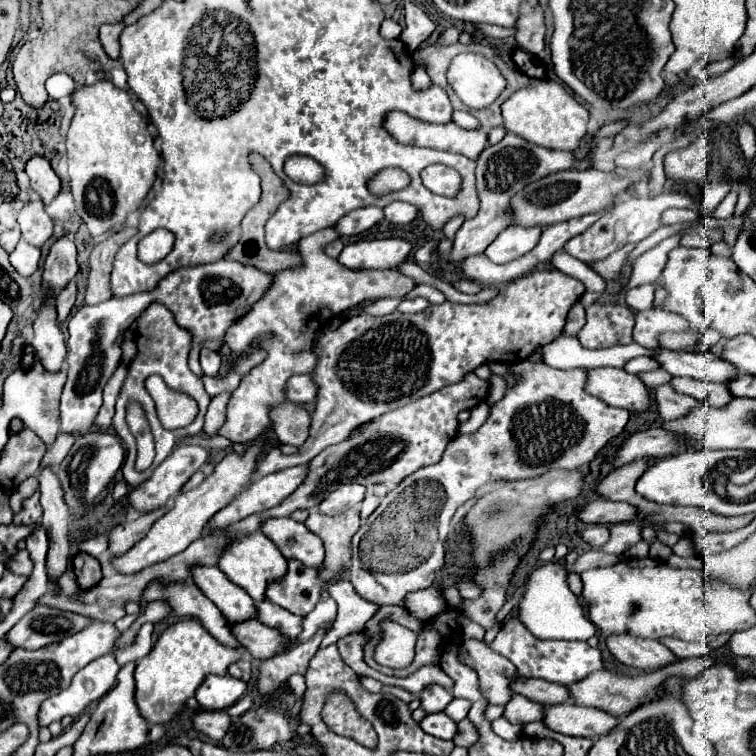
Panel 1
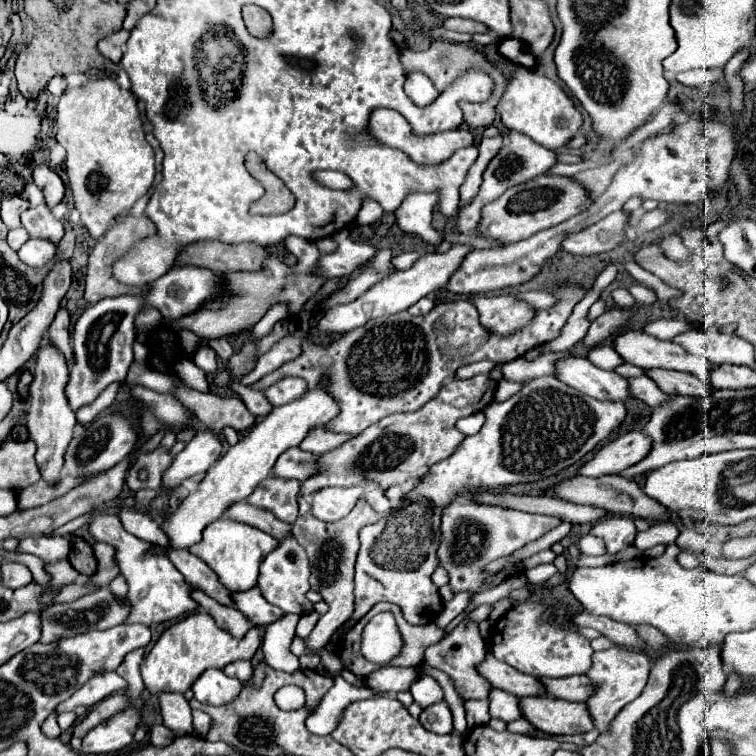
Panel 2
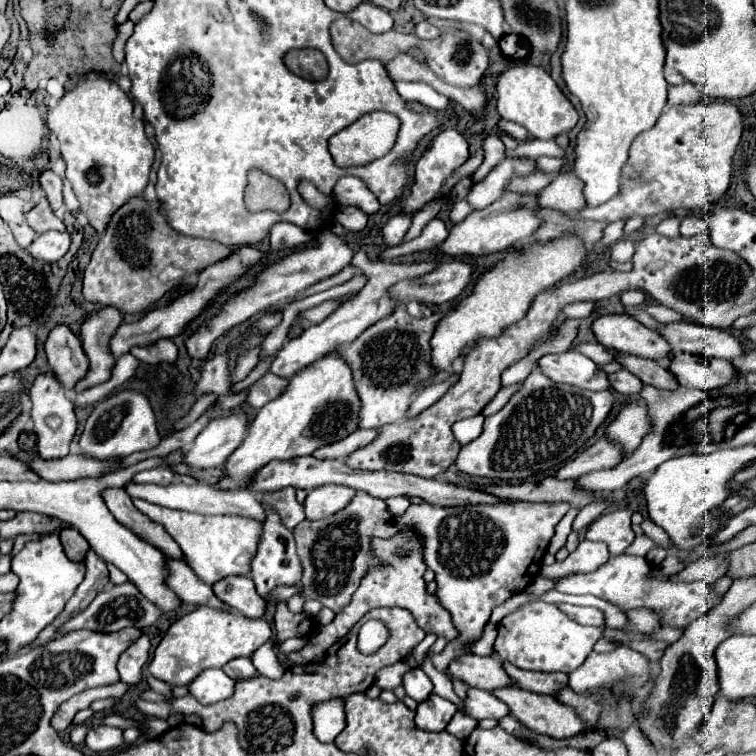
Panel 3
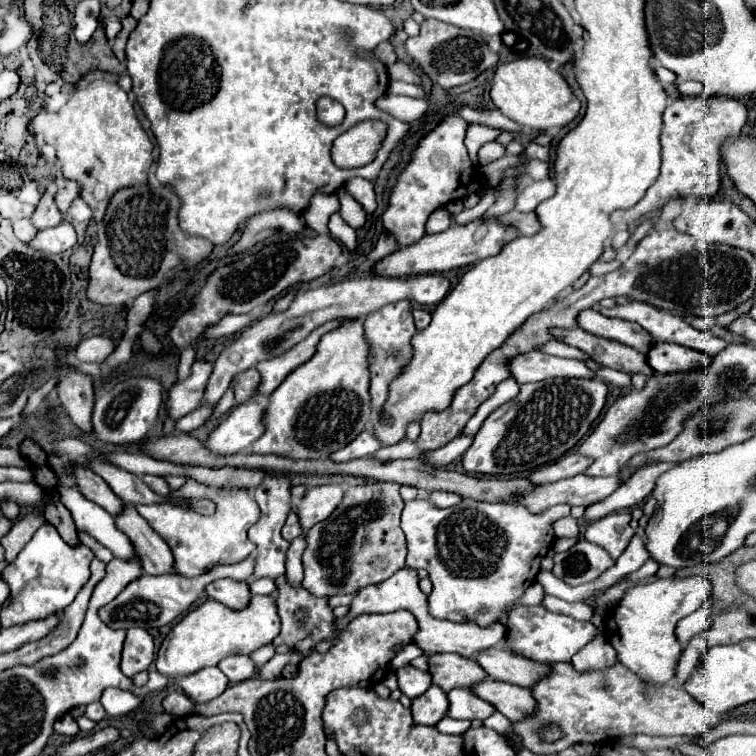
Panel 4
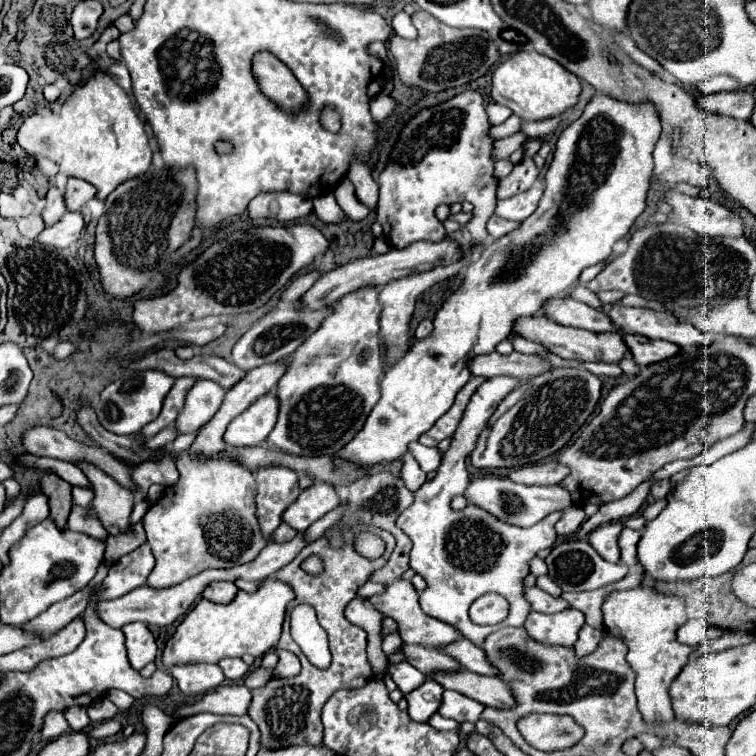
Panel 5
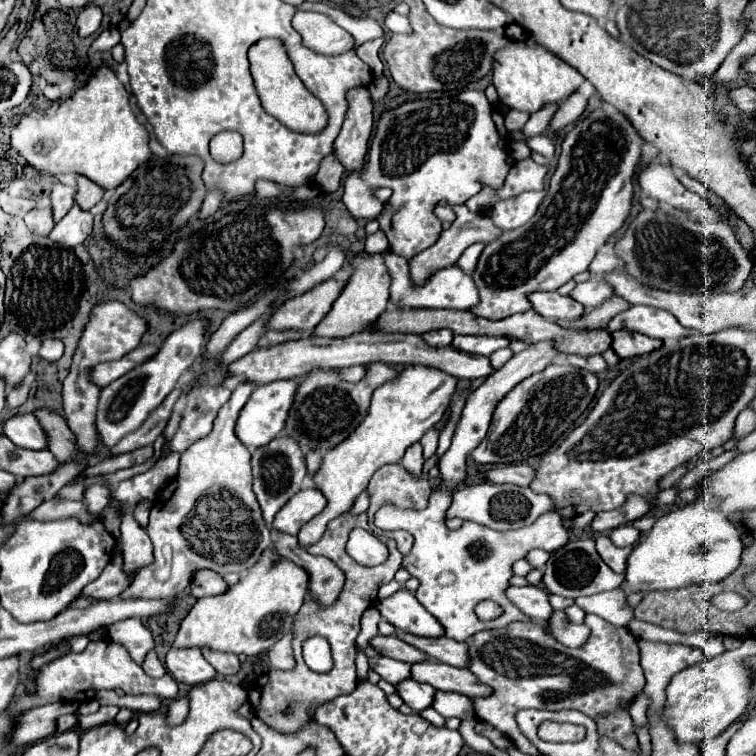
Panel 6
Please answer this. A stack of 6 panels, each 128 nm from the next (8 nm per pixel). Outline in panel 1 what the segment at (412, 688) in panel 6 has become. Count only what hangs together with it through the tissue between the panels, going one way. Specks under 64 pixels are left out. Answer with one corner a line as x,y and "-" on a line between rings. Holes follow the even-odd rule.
436,712
436,714
426,714
420,722
420,728
436,738
442,740
452,740
456,734
456,722
452,718
448,718
444,712

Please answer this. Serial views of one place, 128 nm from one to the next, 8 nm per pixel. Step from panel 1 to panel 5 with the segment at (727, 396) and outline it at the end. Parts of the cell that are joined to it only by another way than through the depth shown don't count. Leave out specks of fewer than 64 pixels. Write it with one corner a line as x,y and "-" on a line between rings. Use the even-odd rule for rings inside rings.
534,314
534,316
522,316
514,322
512,332
516,336
522,336
526,340
538,342
544,348
548,348
552,354
564,358
564,360
582,360
582,362
620,362
628,348
618,332
590,332
590,330
580,330
572,326
562,326
546,316

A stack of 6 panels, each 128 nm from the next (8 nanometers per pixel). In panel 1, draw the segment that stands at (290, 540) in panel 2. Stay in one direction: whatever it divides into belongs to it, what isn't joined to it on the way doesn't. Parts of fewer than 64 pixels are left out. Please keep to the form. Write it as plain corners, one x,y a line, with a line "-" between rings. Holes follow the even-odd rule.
288,560
288,572
280,580
270,580
266,598
296,616
306,616
320,600
322,582
314,568
300,564
300,560

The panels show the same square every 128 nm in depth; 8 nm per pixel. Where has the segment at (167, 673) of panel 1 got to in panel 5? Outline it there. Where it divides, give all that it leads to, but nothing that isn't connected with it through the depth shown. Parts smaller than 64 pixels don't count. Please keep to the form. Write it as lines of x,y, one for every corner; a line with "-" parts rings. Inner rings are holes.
264,578
258,584
256,592
238,590
232,602
216,604
208,600
200,600
194,610
182,620
176,628
174,636
168,640
164,648
164,664
190,664
190,662
212,662
216,664
228,656
244,656
252,654
254,658
264,656
266,650
276,648
280,640
282,622
286,616
286,606
292,602
292,588
282,580

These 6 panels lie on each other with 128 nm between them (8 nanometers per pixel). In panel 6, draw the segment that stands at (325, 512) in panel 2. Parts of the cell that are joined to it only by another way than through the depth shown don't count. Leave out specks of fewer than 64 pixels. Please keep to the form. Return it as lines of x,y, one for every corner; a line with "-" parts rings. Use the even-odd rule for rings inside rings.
306,486
274,516
272,528
296,536
302,524
312,520
324,506
326,498
314,486

